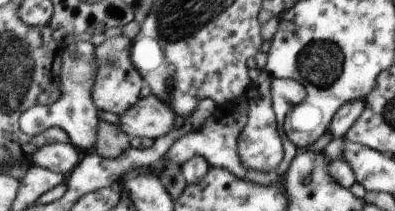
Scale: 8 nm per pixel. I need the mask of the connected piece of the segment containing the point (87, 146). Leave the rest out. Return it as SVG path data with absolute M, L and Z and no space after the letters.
M78 41L60 47L59 82L60 96L50 105L36 105L22 112L20 128L26 134L34 136L47 128L58 127L69 135L69 143L75 146L80 154L94 150L96 126L98 126L97 108L91 100L90 88L96 74L94 46L90 41Z

